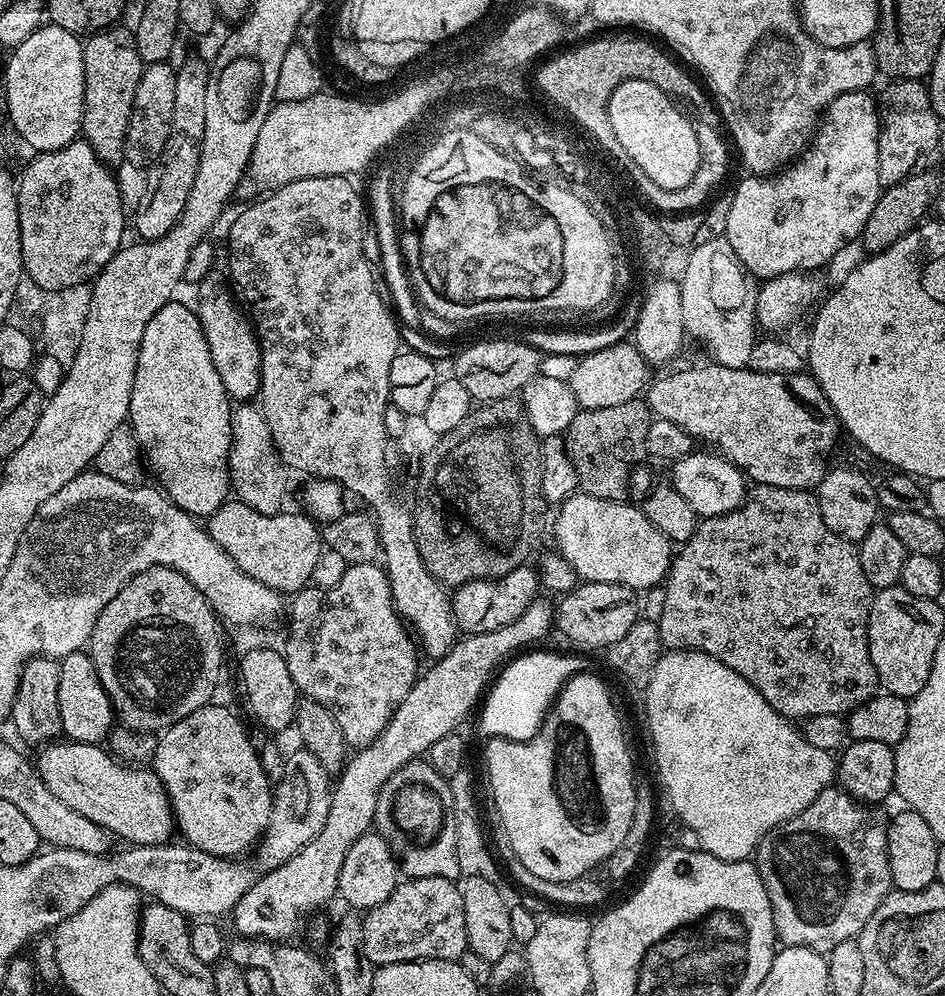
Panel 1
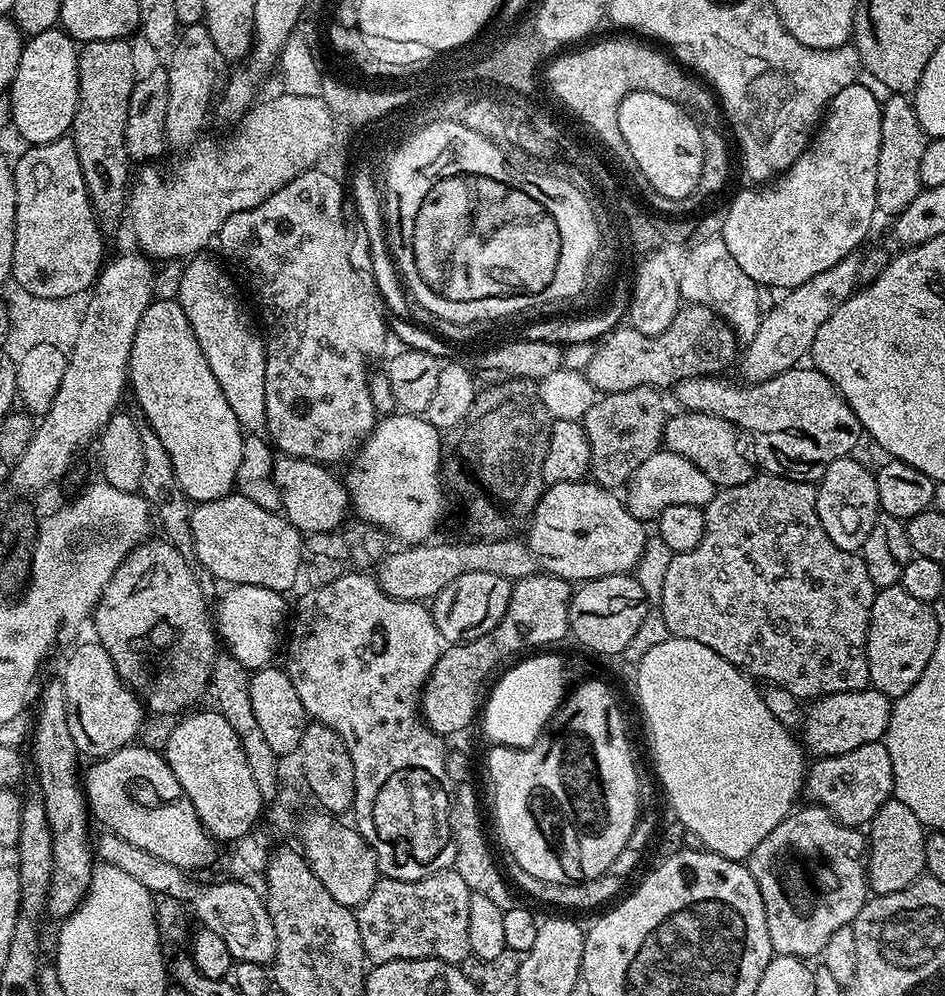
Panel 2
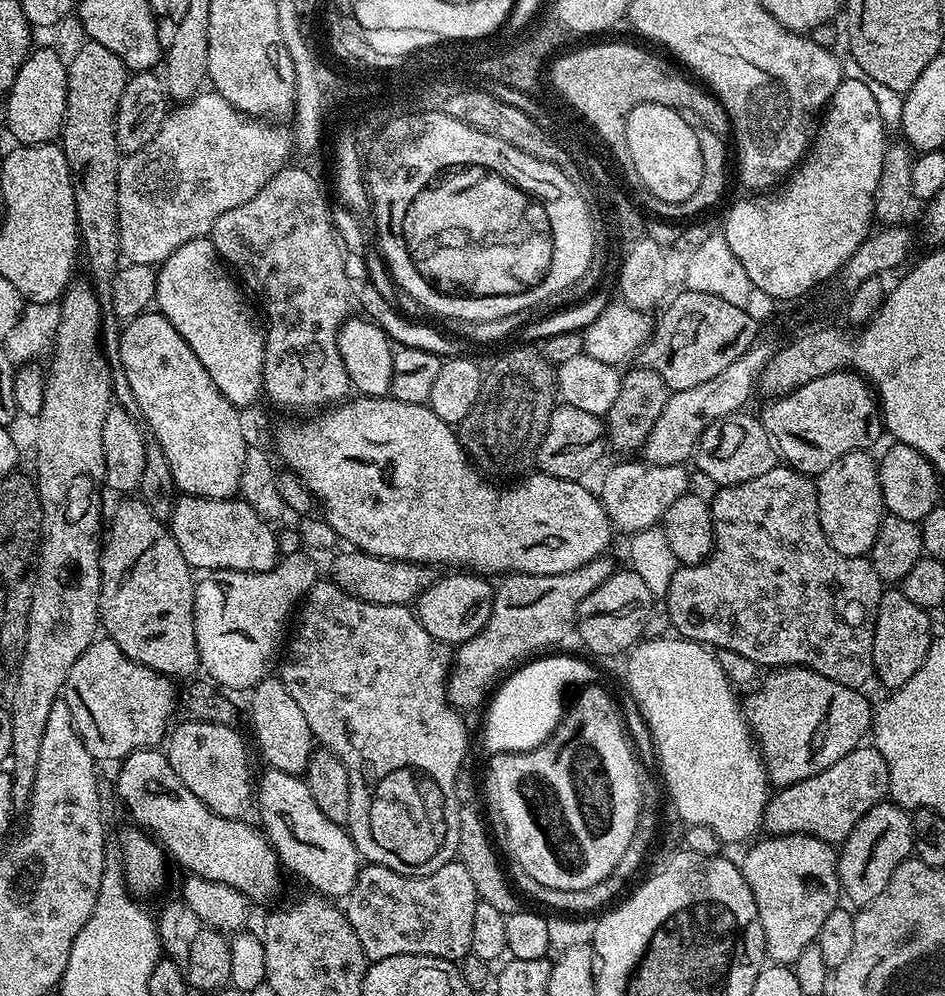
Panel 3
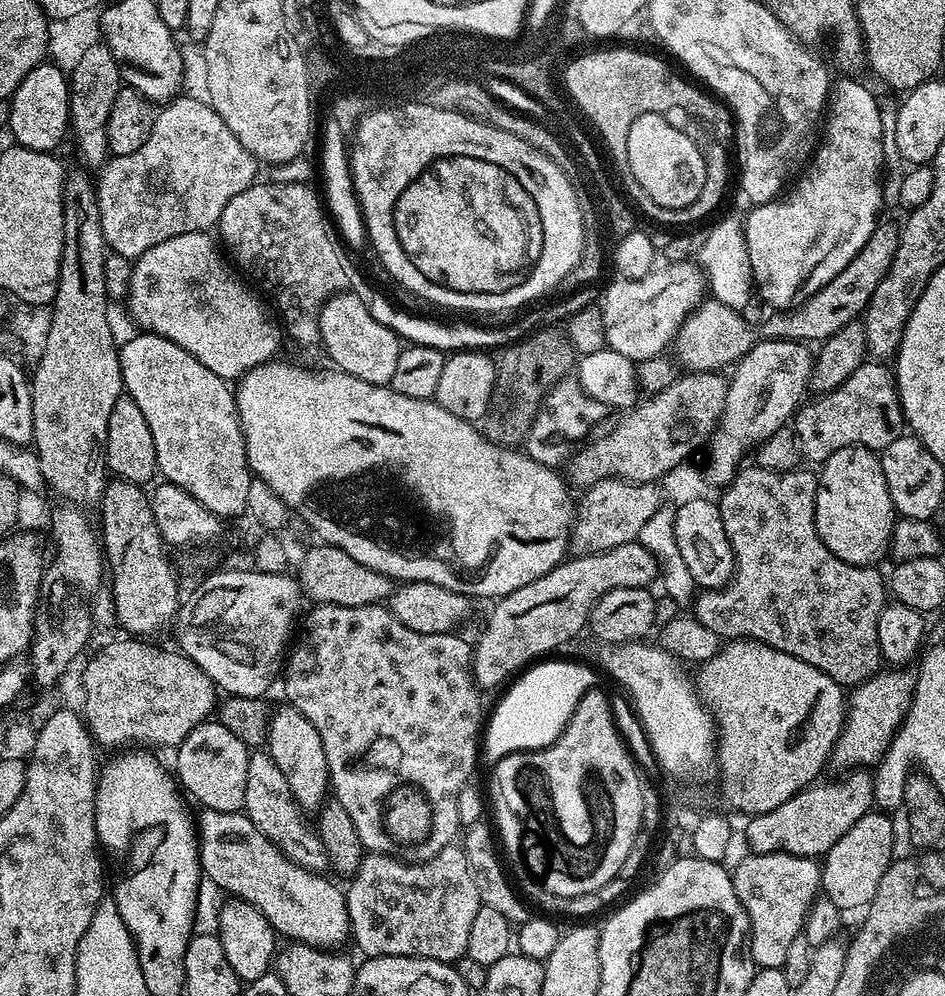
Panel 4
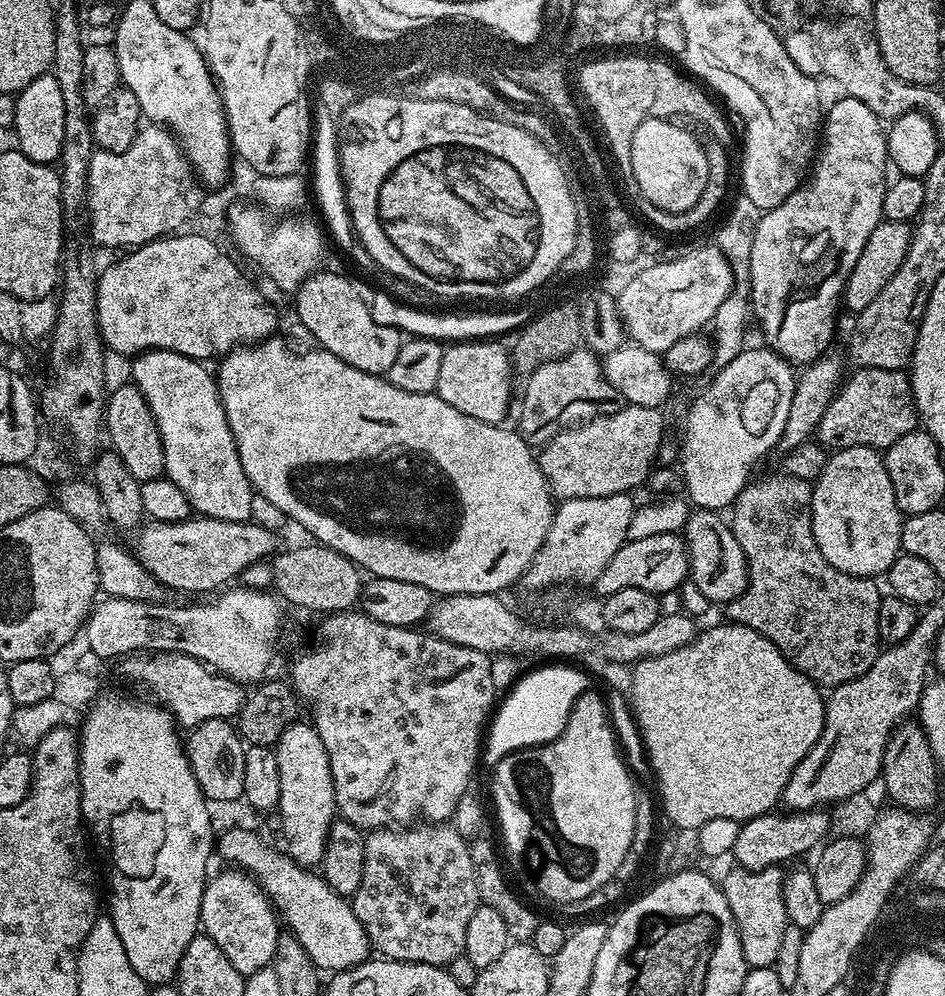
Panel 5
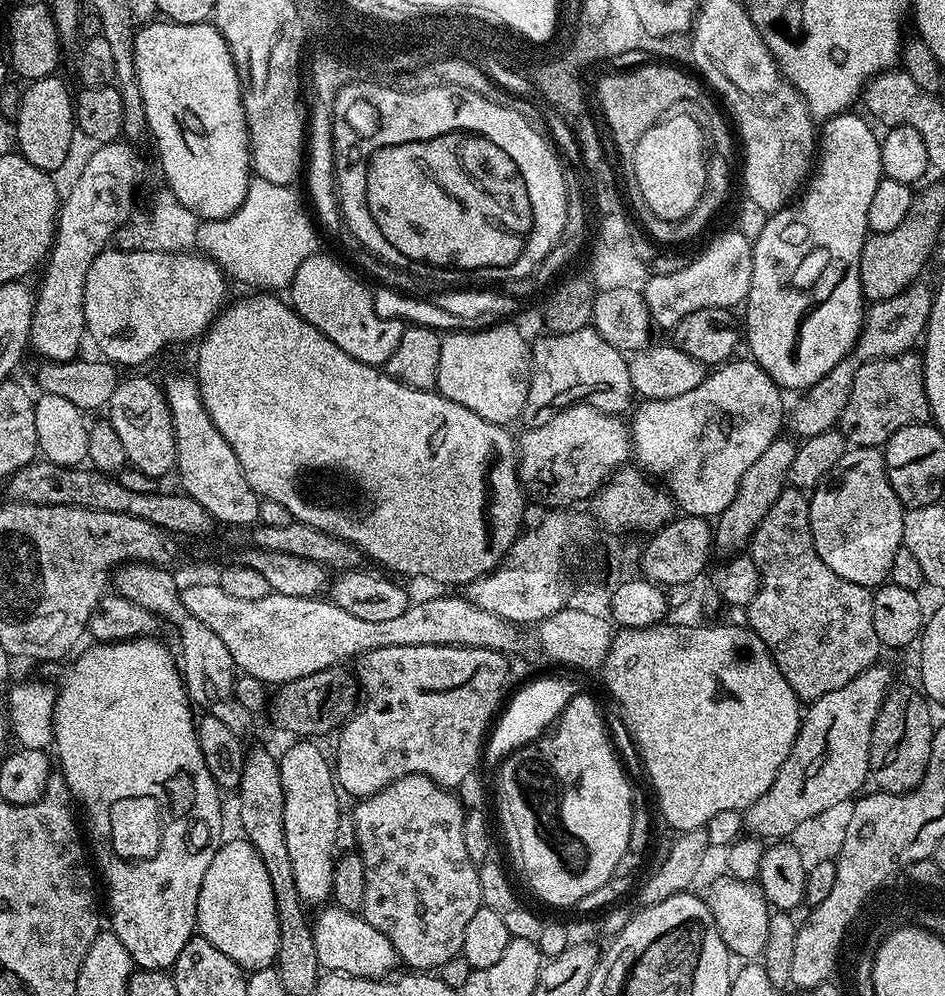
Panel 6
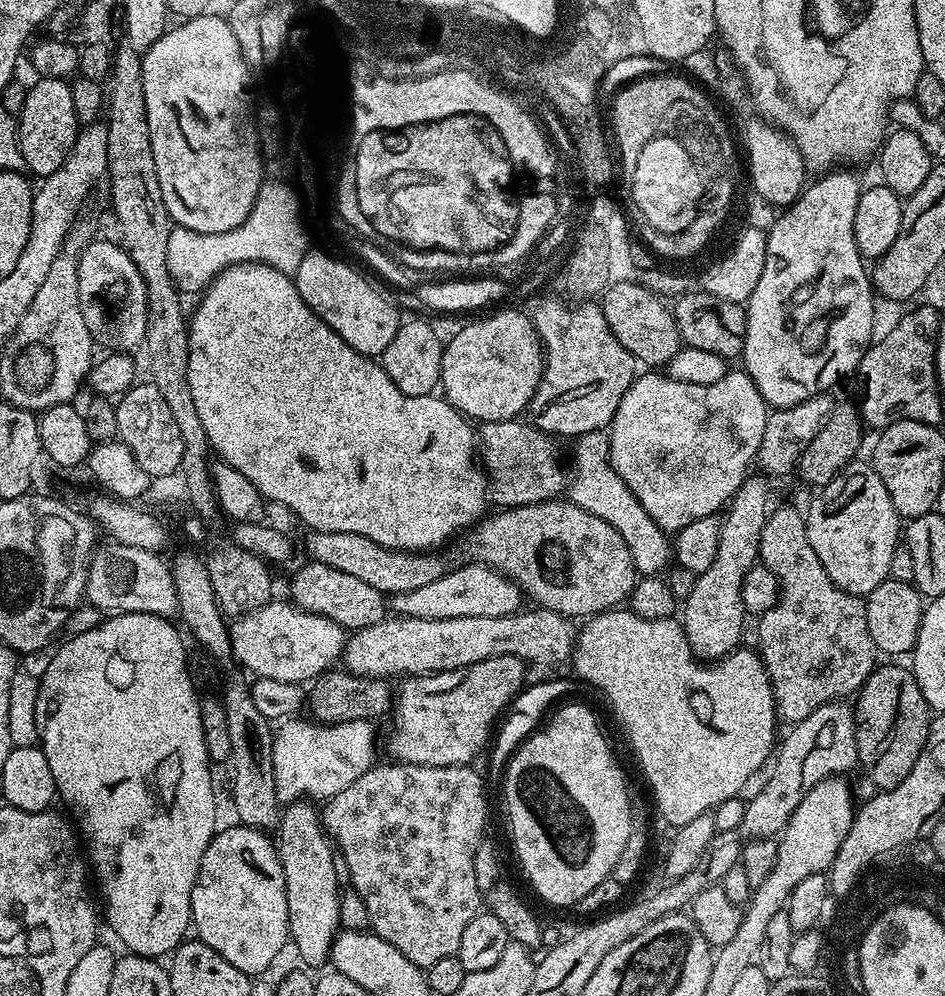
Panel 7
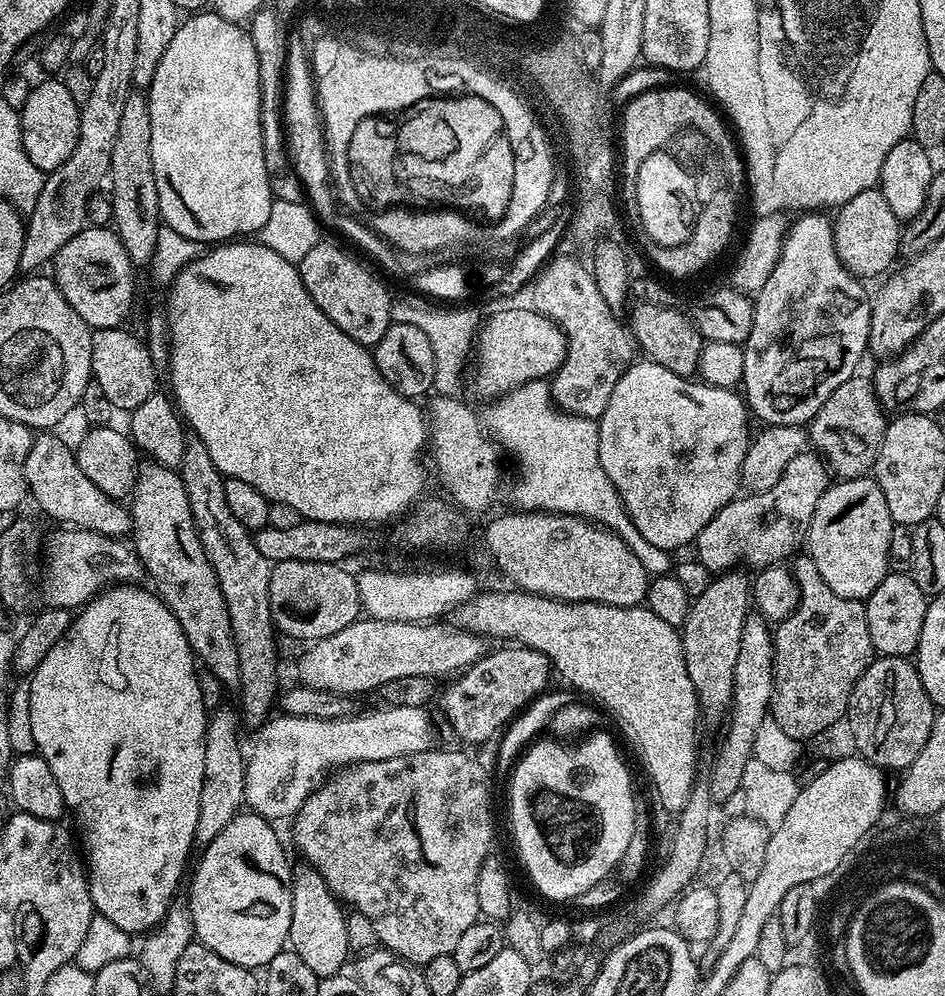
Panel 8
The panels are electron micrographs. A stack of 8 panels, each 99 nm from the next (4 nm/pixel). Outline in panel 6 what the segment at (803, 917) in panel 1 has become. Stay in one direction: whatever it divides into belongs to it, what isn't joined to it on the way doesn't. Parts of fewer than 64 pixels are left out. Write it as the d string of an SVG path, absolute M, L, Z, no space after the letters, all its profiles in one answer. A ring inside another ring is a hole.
M724 875L707 888L706 899L710 914L718 926L718 934L722 934L722 942L726 942L729 953L733 957L741 956L739 959L744 962L763 957L772 912L759 883Z

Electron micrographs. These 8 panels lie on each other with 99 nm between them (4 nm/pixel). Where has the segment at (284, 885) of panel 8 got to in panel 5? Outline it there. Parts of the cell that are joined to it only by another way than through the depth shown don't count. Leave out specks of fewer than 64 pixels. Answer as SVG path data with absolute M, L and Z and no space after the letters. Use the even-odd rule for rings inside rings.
M243 870L228 871L232 872L220 872L217 876L215 873L205 883L200 922L203 935L211 938L218 950L230 958L230 966L234 966L234 970L246 978L275 961L276 943L282 928L278 923L278 913L268 895L260 888L260 883Z

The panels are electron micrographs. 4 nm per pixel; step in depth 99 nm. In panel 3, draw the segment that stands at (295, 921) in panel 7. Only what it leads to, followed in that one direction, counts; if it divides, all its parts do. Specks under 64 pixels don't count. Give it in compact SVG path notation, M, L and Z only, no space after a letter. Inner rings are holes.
M268 675L251 689L252 728L256 731L256 744L264 755L264 764L277 768L291 776L300 776L306 769L314 751L314 741L310 726L299 708L298 702L290 695L290 690L275 675Z

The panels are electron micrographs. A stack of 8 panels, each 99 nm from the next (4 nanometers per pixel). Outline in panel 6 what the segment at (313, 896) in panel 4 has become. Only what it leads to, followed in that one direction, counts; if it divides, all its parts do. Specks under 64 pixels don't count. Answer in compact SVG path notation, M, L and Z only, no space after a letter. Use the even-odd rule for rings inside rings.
M324 906L317 912L320 913L314 916L311 926L314 950L321 969L345 972L347 976L364 976L367 980L378 980L397 971L398 957L390 938L386 938L382 930L374 930L363 915L335 906Z

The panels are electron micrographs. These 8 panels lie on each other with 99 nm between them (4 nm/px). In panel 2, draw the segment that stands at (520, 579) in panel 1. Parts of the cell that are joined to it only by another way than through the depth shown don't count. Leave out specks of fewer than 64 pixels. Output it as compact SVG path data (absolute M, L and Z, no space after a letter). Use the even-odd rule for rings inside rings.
M462 574L446 590L437 594L431 601L434 626L438 630L441 641L445 645L465 644L474 638L482 638L482 634L490 634L498 622L502 622L502 614L506 614L506 606L510 606L513 581L502 578L498 574Z

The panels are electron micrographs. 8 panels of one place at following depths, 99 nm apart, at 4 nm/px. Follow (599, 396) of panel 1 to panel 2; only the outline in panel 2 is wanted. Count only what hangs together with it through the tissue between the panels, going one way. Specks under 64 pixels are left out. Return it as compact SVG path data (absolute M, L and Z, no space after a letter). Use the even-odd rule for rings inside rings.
M685 303L677 309L670 326L657 336L639 333L631 326L613 329L596 344L586 375L600 394L632 390L634 386L647 384L667 390L695 376L723 373L723 368L731 364L733 367L737 356L736 331L714 309Z

